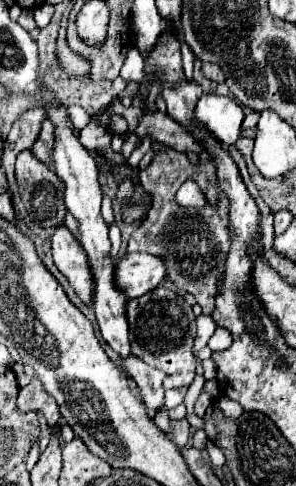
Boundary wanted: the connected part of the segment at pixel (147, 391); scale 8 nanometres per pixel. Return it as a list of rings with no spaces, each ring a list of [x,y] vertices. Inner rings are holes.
[[[127,357],[127,359],[121,359],[125,371],[133,377],[133,381],[137,383],[141,395],[143,395],[143,401],[149,409],[149,415],[153,417],[155,411],[163,405],[163,373],[159,369],[153,369],[149,365],[145,365],[141,359],[137,357]]]

